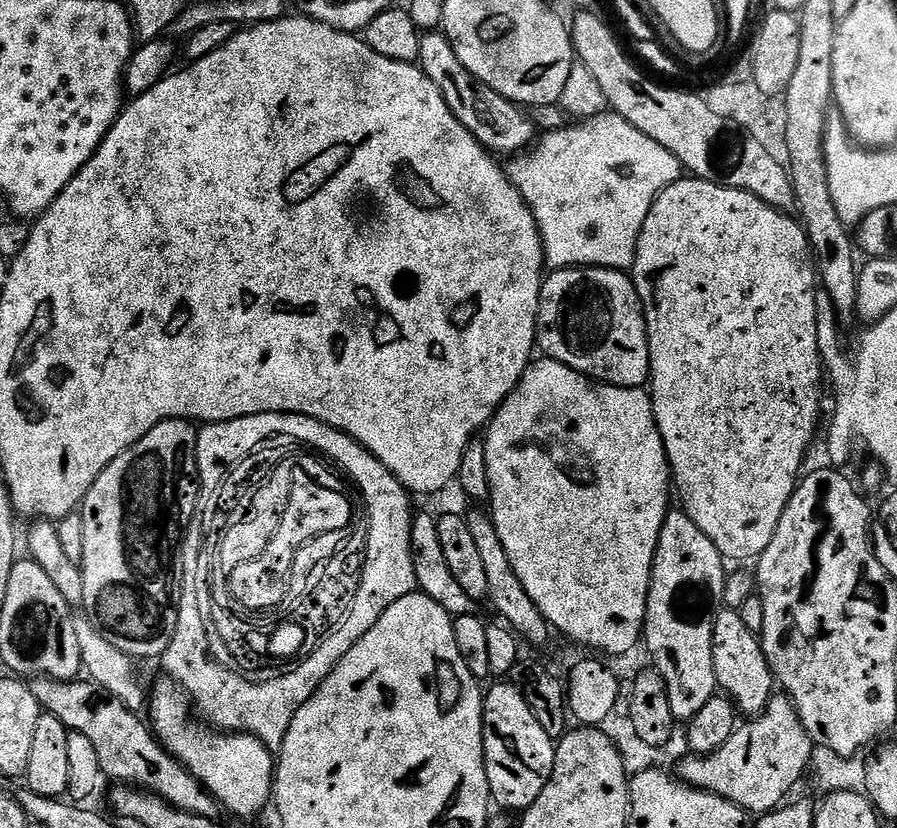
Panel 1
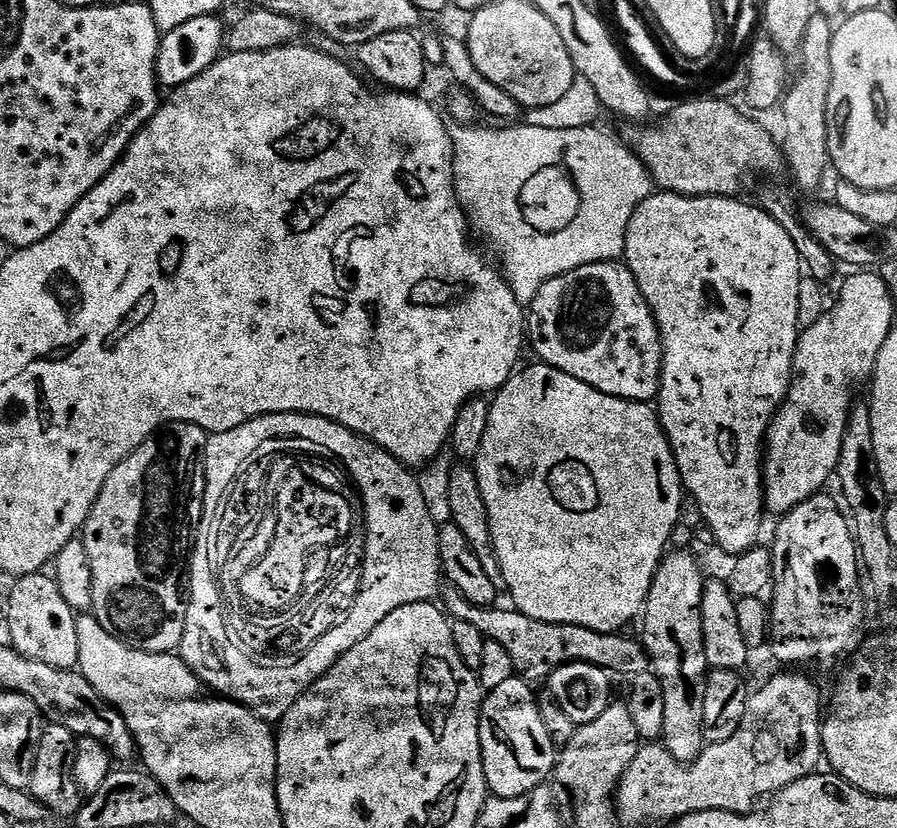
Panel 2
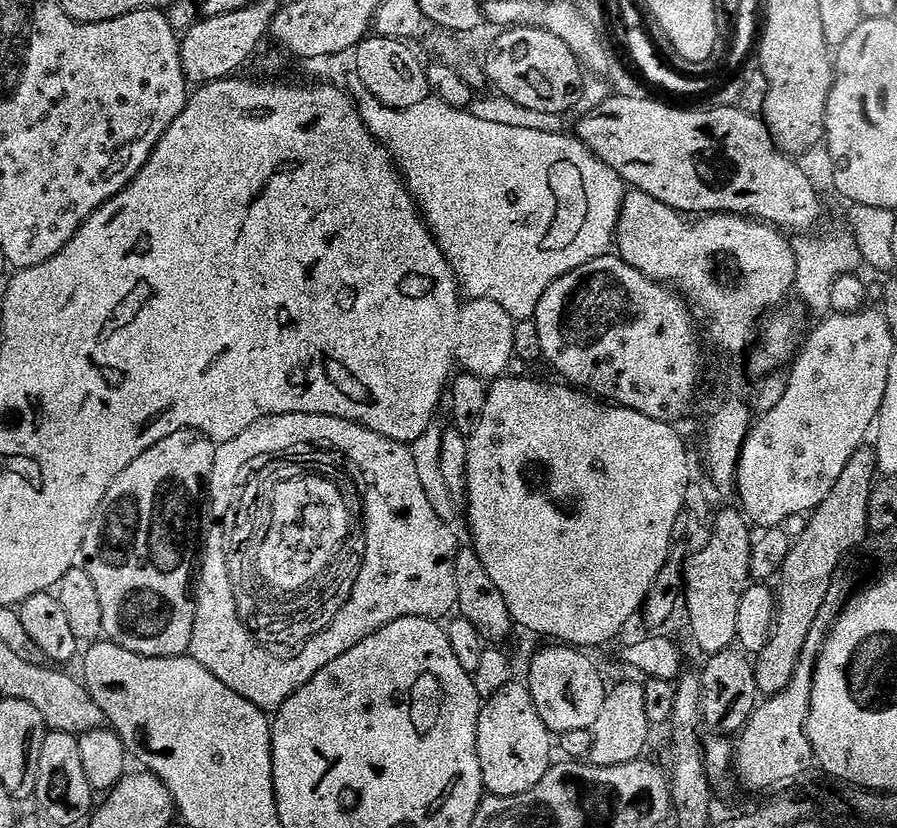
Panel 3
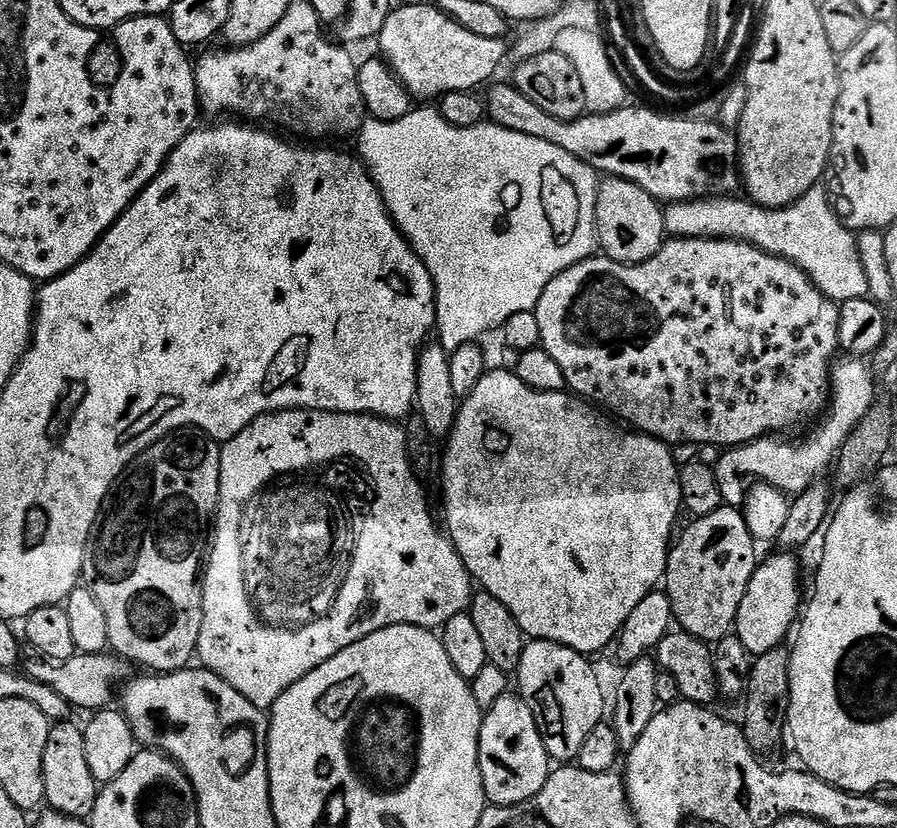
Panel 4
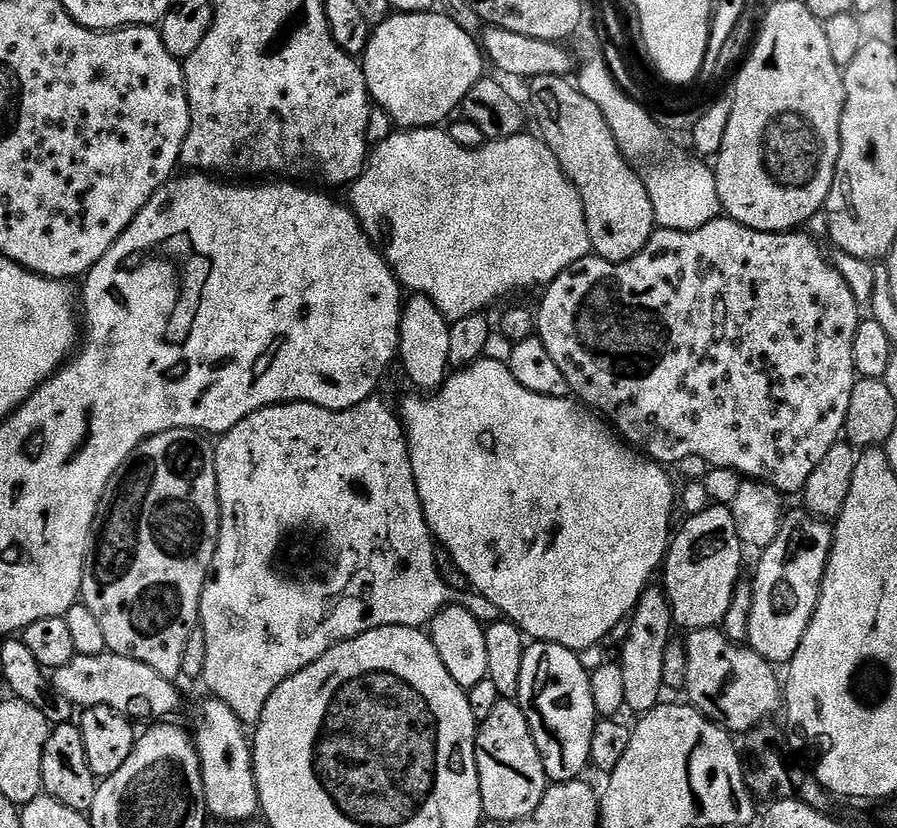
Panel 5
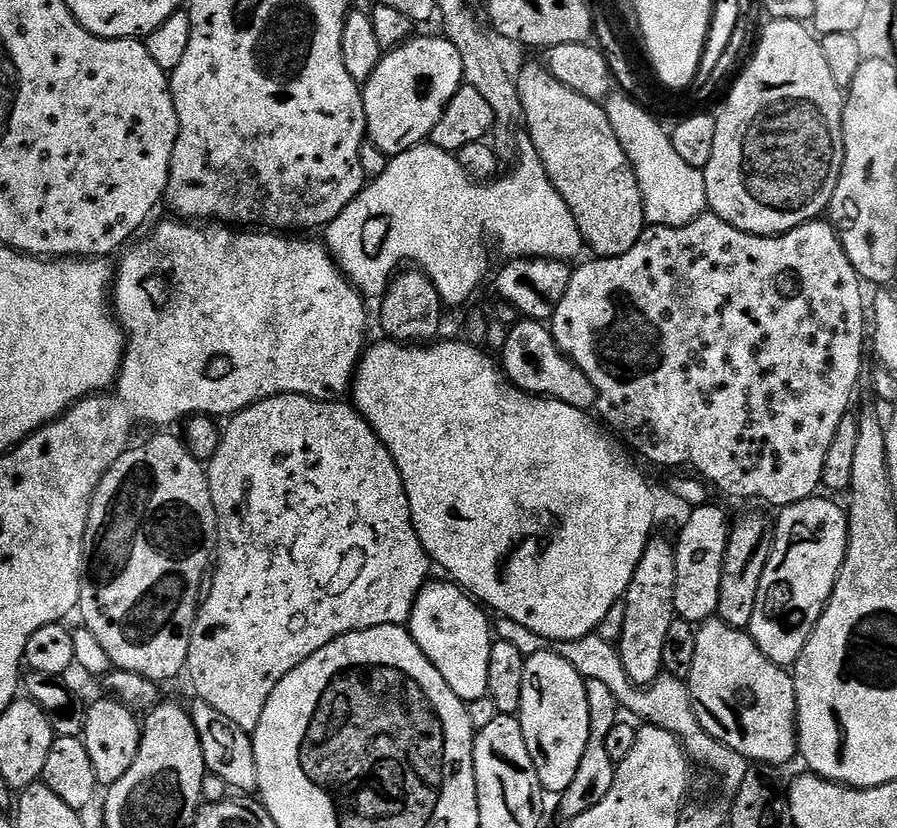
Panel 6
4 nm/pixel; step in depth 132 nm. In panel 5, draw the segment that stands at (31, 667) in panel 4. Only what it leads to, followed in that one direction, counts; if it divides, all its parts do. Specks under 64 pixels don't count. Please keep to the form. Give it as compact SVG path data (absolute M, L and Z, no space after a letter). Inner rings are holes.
M103 652L97 656L76 656L66 666L55 669L50 676L58 694L70 698L73 706L81 709L94 706L110 706L123 716L139 722L148 715L152 718L172 718L180 704L180 692L173 681L162 678L158 670L150 670L146 662L119 656L113 652Z

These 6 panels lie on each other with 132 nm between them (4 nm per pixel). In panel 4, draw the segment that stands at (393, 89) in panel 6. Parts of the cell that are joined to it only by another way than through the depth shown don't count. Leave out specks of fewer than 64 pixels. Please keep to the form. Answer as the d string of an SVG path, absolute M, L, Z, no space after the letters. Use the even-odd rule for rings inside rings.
M432 4L395 7L380 31L378 45L383 59L393 70L411 97L434 100L448 93L472 92L495 79L500 64L509 55L509 43L502 38L490 39L458 26L441 9Z

